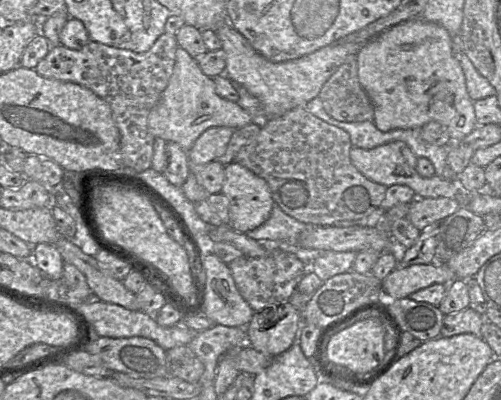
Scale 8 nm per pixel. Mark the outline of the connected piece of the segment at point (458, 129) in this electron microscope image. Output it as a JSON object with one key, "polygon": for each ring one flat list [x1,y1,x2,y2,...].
{"polygon":[[414,18,385,30,364,43,357,54,358,79,374,107,375,126,382,132,421,128,436,121,444,125,451,142,460,142,477,126,474,101,469,97,462,67,456,58,455,43,441,25]]}

